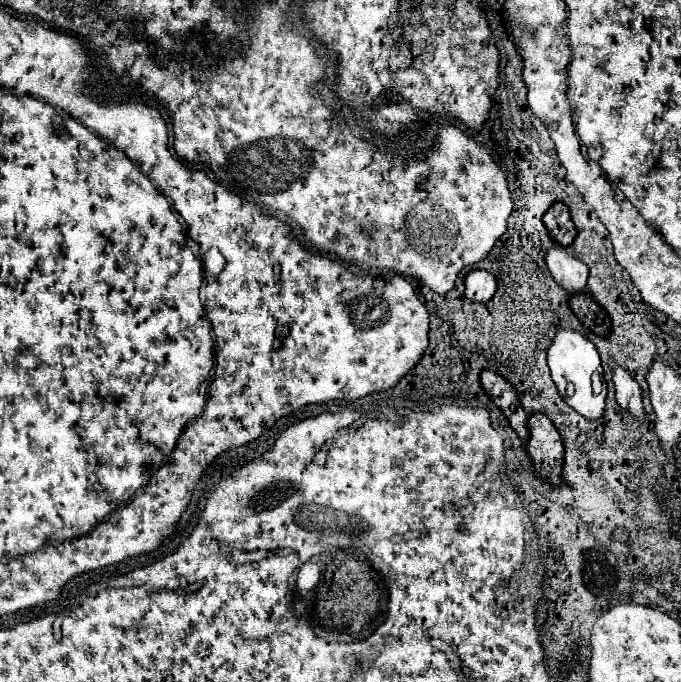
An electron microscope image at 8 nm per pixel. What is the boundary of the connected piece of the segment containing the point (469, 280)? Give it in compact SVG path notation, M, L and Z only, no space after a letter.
M472 269L466 275L466 297L486 303L496 293L496 277L484 269Z

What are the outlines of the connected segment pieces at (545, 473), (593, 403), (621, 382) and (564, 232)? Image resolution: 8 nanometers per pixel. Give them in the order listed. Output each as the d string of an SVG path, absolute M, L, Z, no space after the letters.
M544 413L530 415L528 429L530 429L530 437L526 443L526 451L532 457L536 473L552 483L558 483L562 457L564 457L562 437L558 429Z
M560 329L554 335L552 345L548 349L548 367L552 371L552 379L554 379L560 395L566 399L566 403L572 409L576 409L586 419L602 417L604 403L606 403L604 369L600 365L600 355L588 337L584 337L582 333L574 331L574 329Z
M616 365L612 371L614 371L612 381L616 385L616 399L618 399L620 407L630 411L636 419L642 421L644 409L642 409L642 389L640 389L640 385L620 365Z
M554 203L546 215L544 215L544 225L550 231L550 237L560 243L562 247L572 245L574 237L576 237L576 227L570 219L570 211L564 203Z

